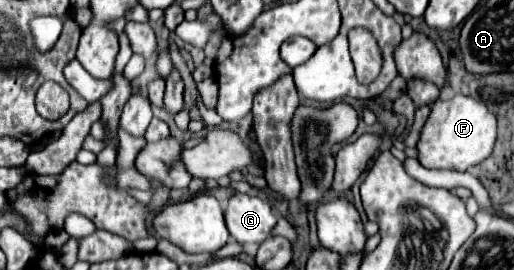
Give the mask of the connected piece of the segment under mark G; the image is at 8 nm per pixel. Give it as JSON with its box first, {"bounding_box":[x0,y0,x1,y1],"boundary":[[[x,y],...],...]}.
{"bounding_box":[226,194,276,244],"boundary":[[[234,194],[226,206],[226,226],[240,244],[262,244],[276,226],[272,206],[250,194]]]}

